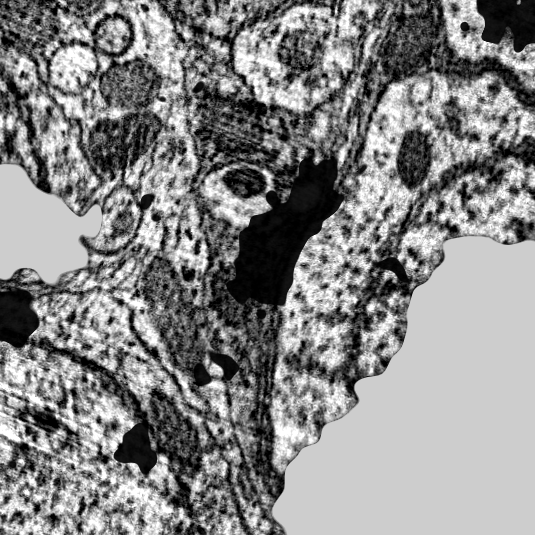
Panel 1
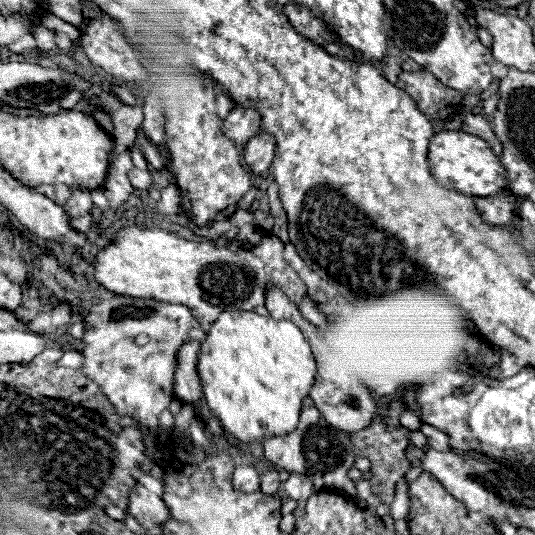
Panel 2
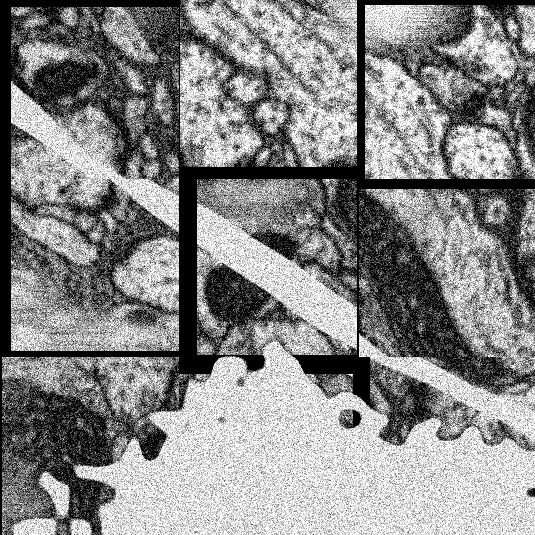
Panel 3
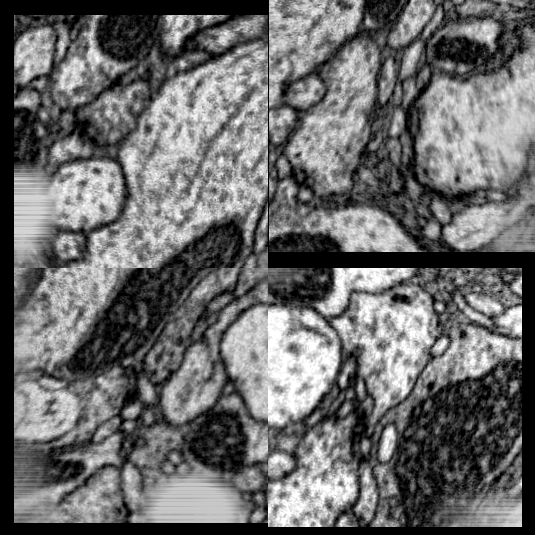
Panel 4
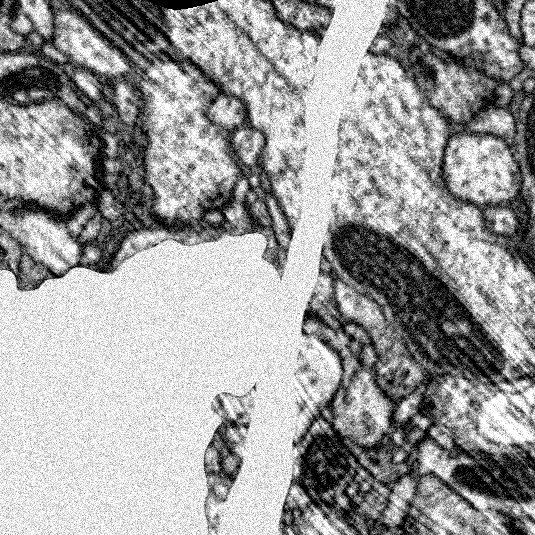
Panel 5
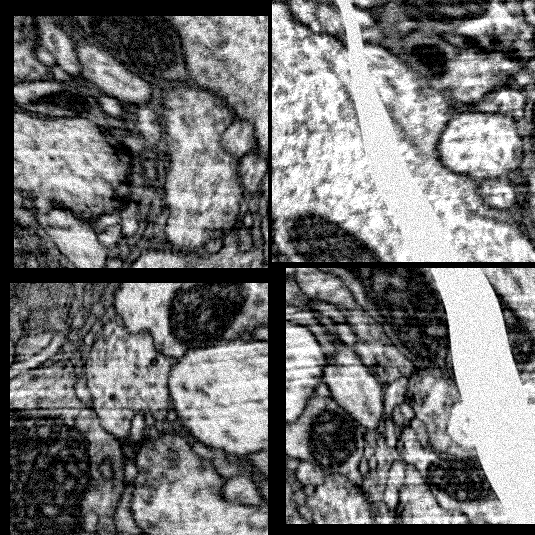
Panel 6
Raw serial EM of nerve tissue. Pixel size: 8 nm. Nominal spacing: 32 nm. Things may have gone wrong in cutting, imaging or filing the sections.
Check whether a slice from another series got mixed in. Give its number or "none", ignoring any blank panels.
1

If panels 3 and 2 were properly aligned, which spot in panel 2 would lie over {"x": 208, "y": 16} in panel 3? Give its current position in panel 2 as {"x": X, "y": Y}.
{"x": 210, "y": 47}

